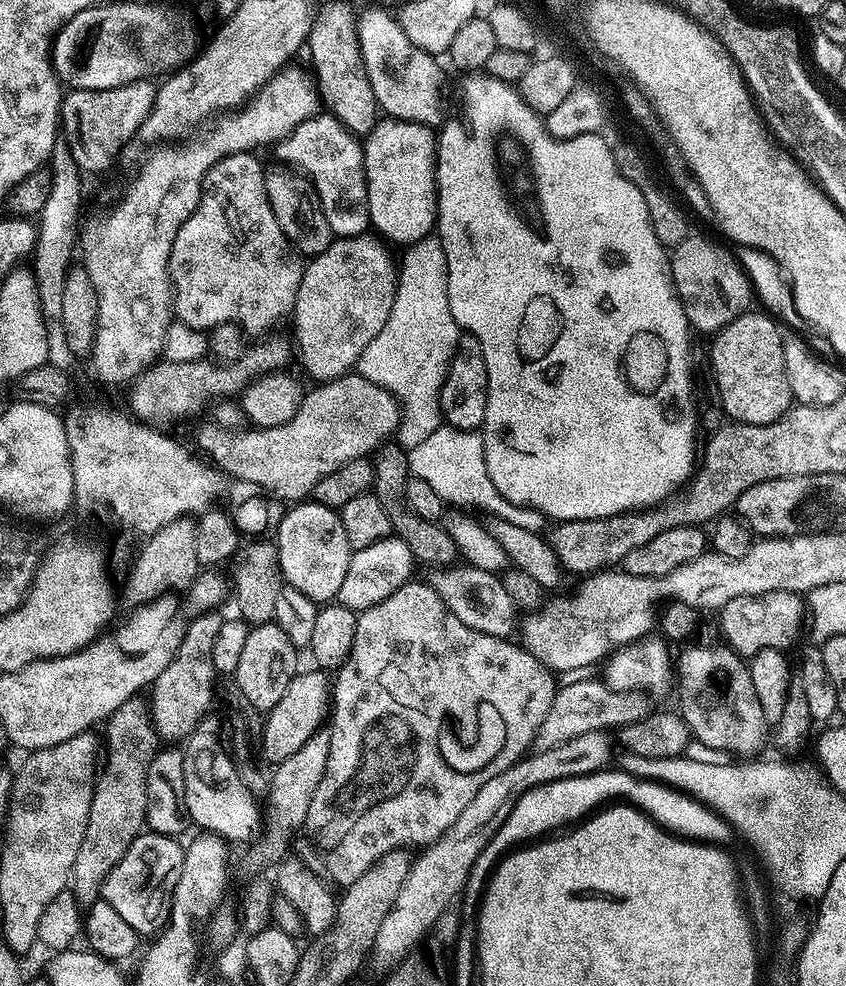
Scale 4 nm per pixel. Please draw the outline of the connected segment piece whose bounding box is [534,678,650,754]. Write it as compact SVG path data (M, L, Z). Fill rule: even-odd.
M603 679L597 680L576 680L573 684L557 687L556 697L551 703L546 718L542 718L542 726L536 735L534 745L535 751L542 754L556 746L562 746L564 742L577 738L580 734L587 734L591 731L603 733L606 728L619 730L624 724L638 722L642 717L647 716L650 705L643 691L635 690L623 692L614 690L611 685Z

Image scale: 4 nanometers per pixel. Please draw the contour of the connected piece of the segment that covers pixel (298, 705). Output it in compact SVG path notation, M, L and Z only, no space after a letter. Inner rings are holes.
M301 671L291 680L284 694L263 717L263 736L260 740L259 751L268 764L275 766L286 762L290 754L296 753L311 738L316 731L321 729L323 722L330 712L330 682L323 677L321 671Z

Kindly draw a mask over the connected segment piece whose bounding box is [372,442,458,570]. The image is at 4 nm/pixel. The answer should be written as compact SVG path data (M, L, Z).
M385 443L375 457L374 467L376 469L376 481L372 487L374 494L378 502L382 502L386 514L390 514L394 535L402 542L406 542L406 546L410 546L413 561L420 563L421 560L422 563L429 564L432 570L444 570L455 565L458 560L458 549L450 534L439 523L423 520L409 511L407 499L404 497L410 477L407 451L401 448L399 443Z

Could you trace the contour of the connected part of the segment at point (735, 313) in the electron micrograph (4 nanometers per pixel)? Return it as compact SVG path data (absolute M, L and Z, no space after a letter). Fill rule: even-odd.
M689 234L680 245L671 249L670 259L676 297L682 302L689 325L695 331L697 328L700 332L715 334L753 307L752 284L731 251L711 244L704 236Z

